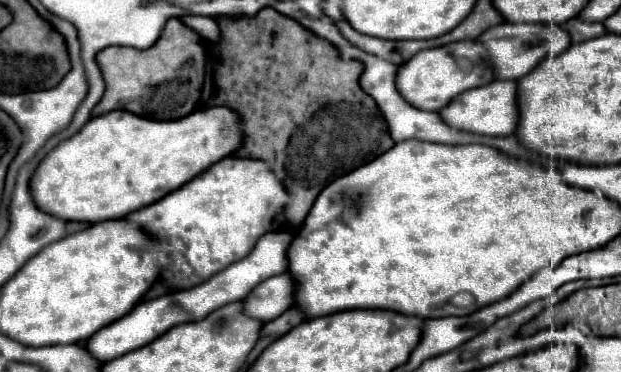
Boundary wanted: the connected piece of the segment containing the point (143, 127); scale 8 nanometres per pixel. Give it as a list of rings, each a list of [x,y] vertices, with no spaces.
[[[227,107],[199,109],[169,123],[111,111],[89,119],[79,133],[43,157],[31,175],[29,193],[43,213],[63,221],[121,219],[181,187],[211,163],[231,155],[239,145],[241,125]]]

